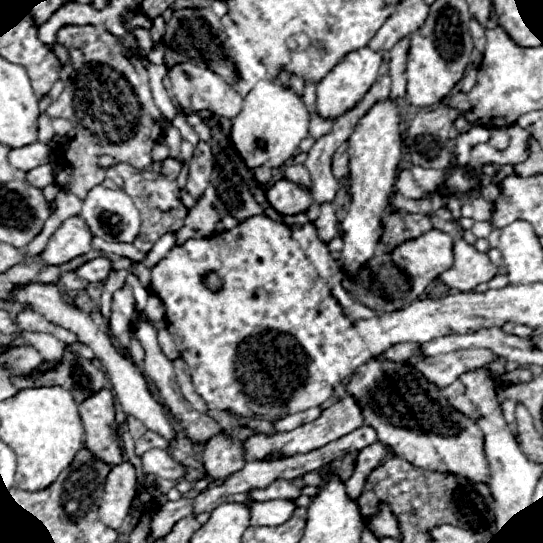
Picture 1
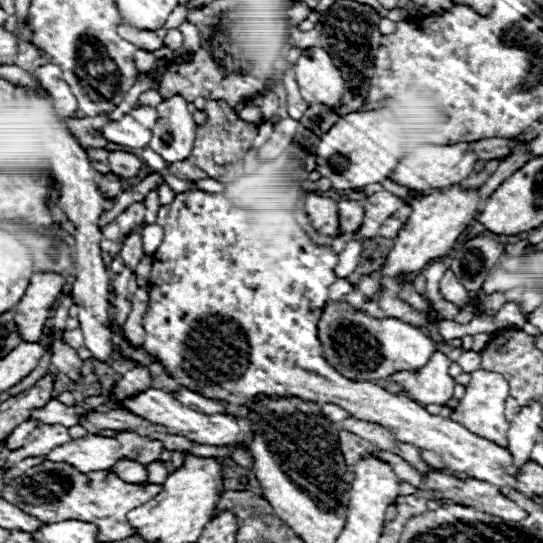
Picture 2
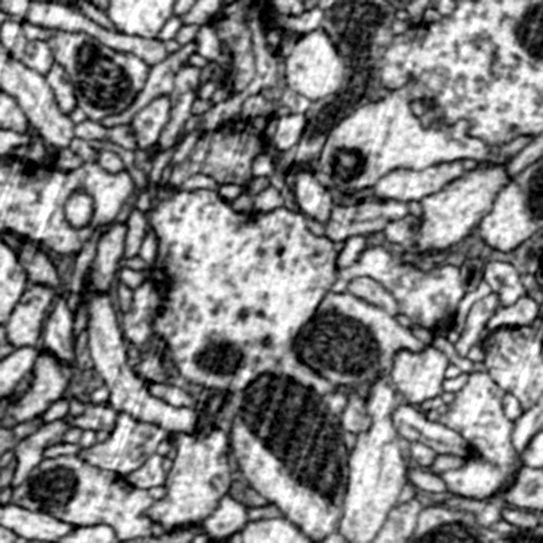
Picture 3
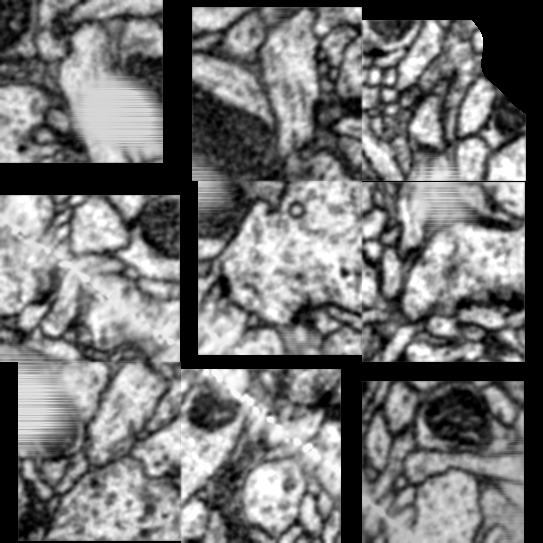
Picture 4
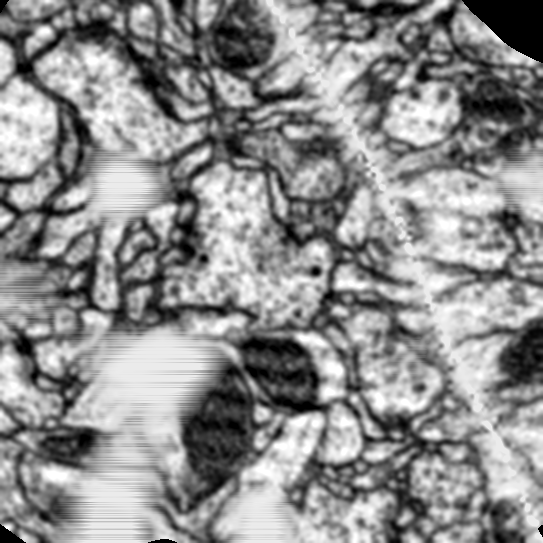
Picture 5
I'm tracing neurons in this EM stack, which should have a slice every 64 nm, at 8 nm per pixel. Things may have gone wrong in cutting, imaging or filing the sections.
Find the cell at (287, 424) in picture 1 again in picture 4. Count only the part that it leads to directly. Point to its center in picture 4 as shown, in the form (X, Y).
(353, 126)

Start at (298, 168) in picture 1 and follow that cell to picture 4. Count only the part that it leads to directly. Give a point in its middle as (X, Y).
(229, 325)

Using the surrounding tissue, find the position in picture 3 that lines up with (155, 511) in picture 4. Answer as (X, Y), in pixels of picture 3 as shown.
(473, 84)

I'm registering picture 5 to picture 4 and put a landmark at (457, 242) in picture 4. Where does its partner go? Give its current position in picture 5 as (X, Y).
(121, 134)

